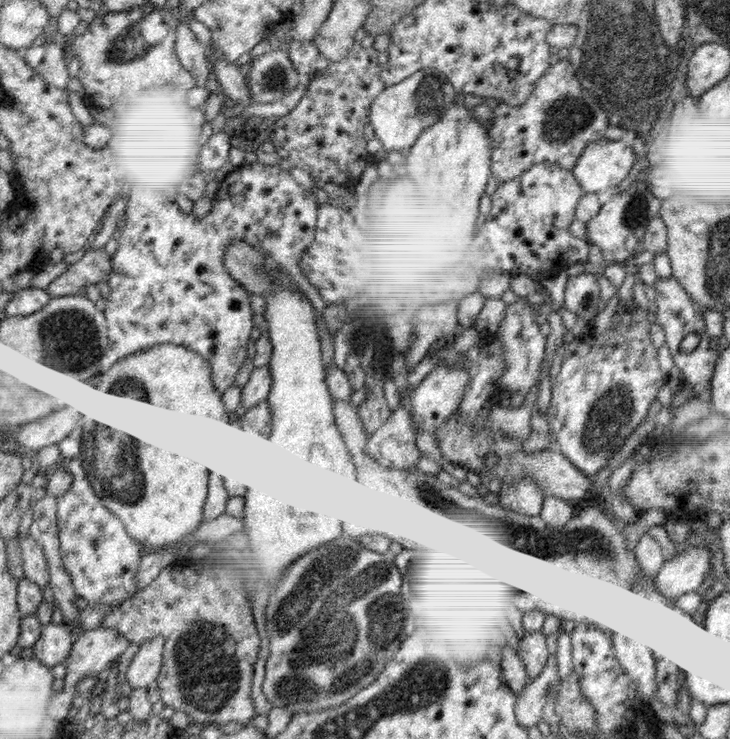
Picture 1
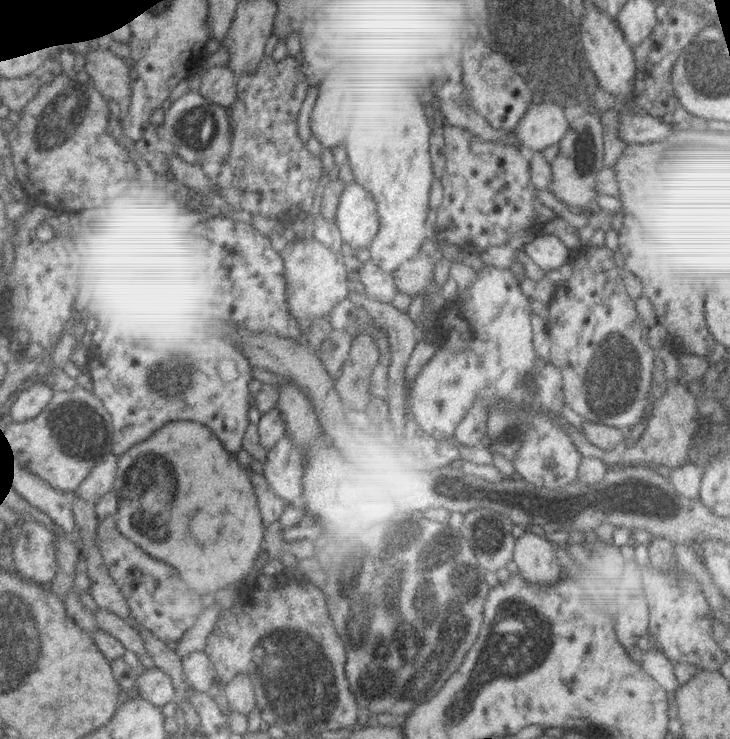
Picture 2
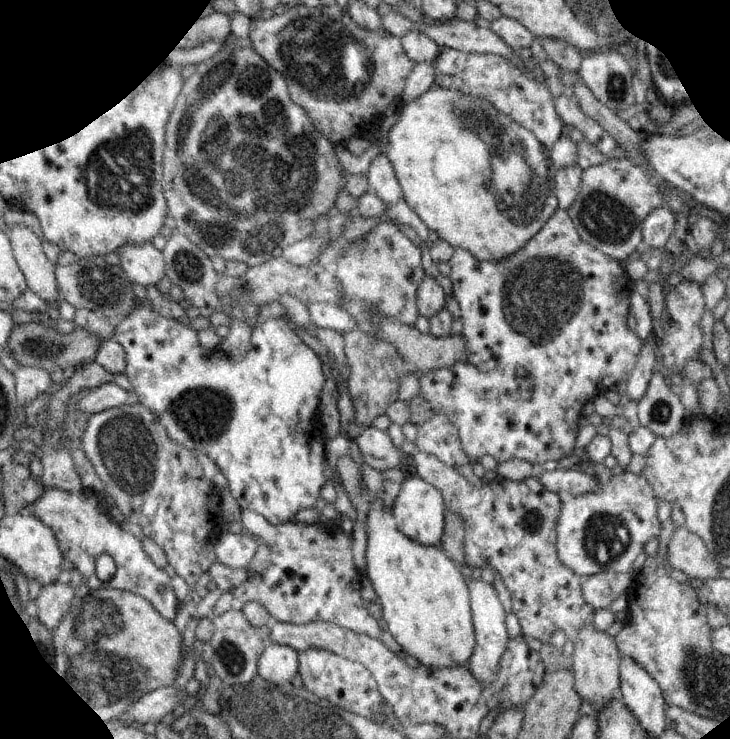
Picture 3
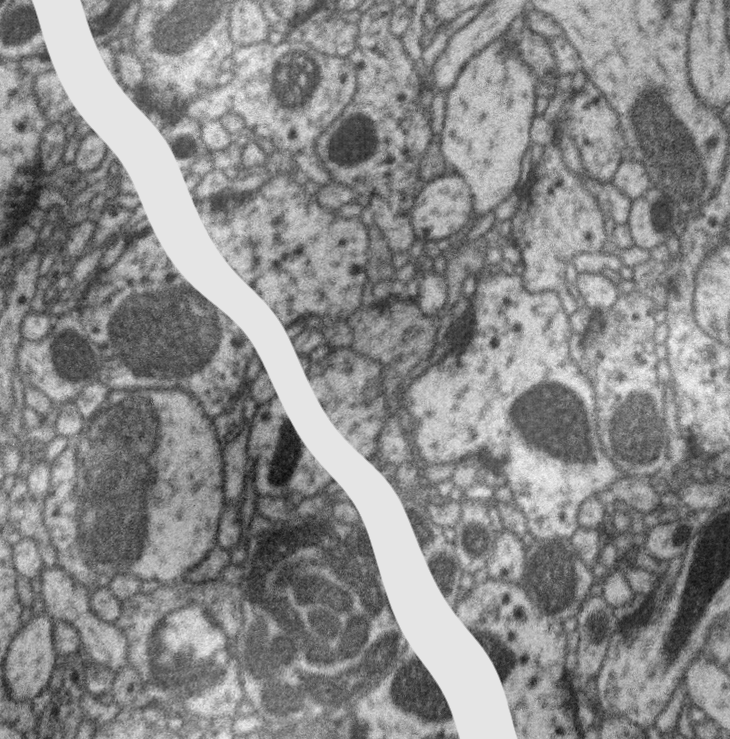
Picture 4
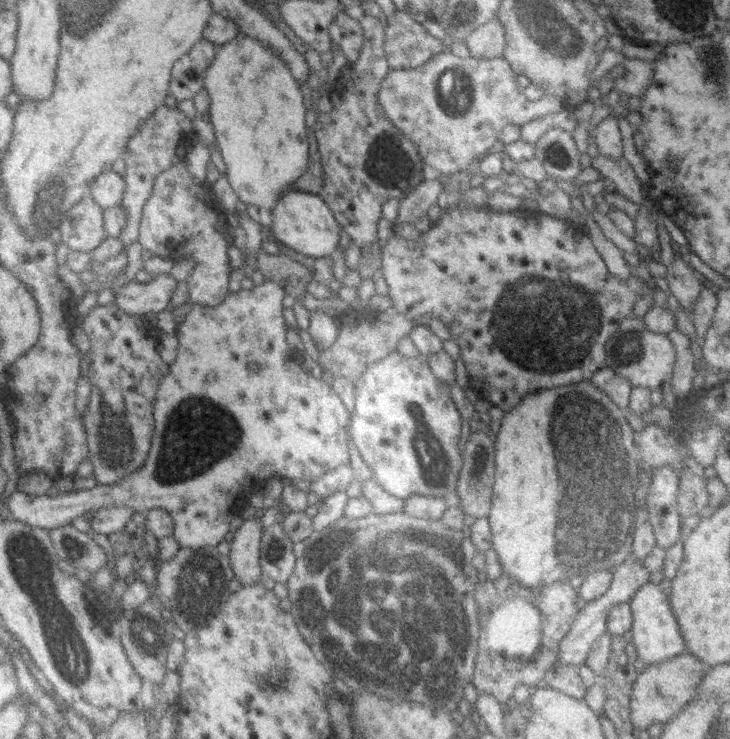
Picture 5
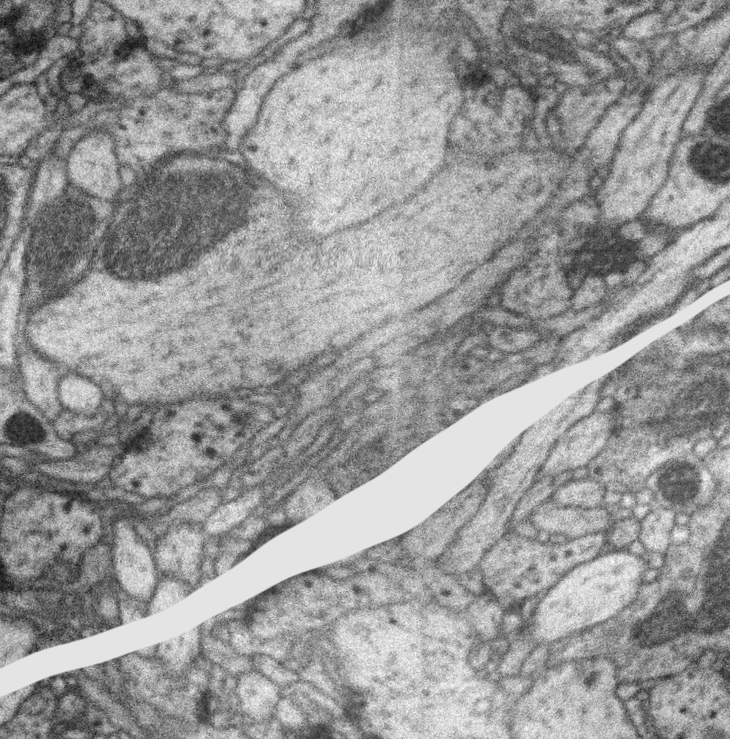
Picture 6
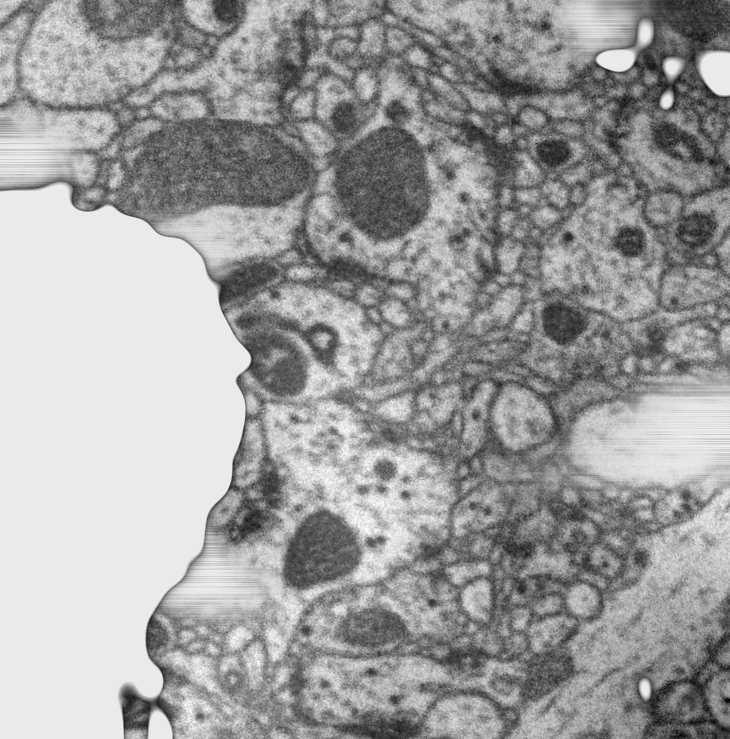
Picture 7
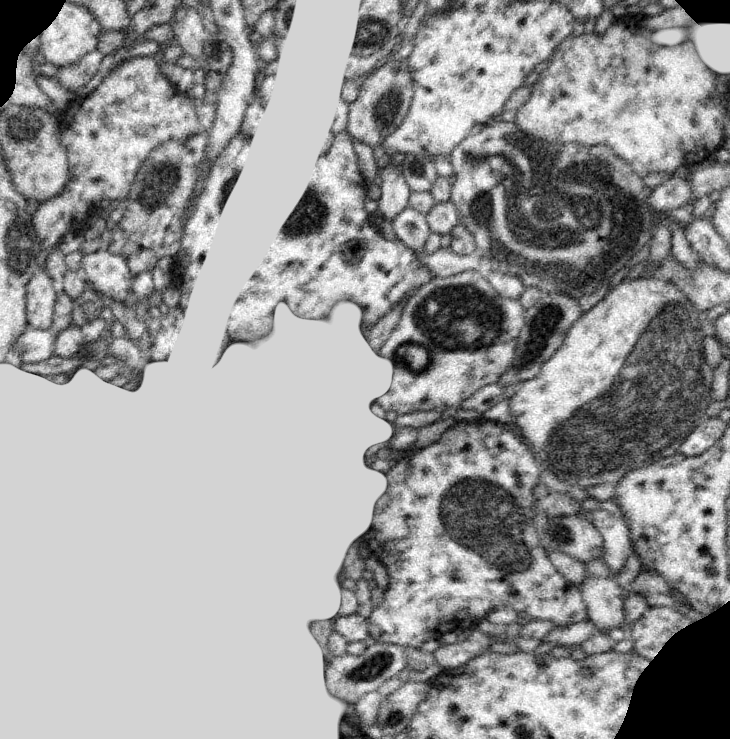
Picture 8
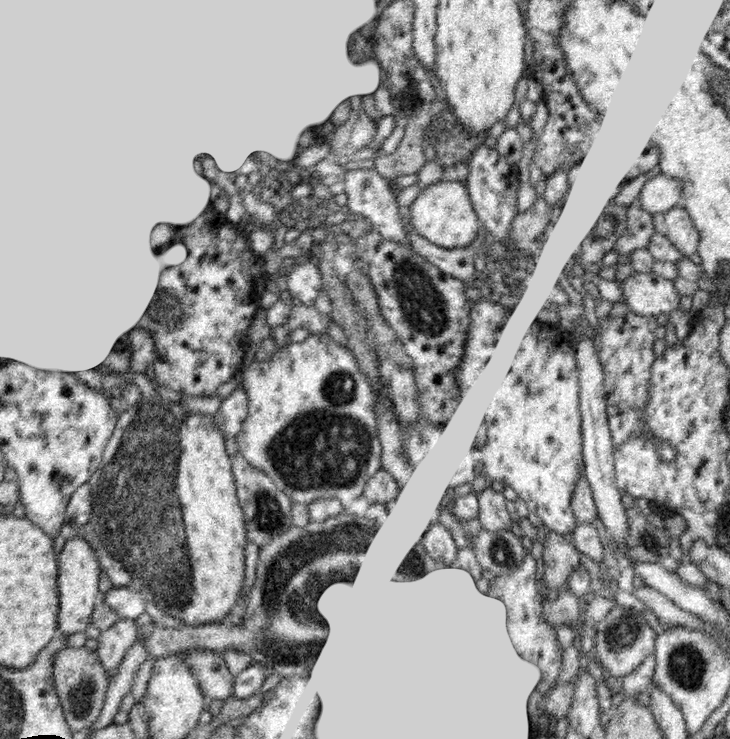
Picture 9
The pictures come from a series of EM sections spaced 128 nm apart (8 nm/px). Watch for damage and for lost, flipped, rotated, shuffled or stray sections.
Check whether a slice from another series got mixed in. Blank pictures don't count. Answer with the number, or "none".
6

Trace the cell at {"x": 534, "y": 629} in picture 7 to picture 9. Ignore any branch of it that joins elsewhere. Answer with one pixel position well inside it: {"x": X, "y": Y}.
{"x": 675, "y": 225}

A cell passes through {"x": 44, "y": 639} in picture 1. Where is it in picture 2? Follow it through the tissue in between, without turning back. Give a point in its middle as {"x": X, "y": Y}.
{"x": 156, "y": 686}

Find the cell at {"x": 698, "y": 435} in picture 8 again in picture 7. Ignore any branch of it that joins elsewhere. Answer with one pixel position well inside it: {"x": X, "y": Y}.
{"x": 174, "y": 110}

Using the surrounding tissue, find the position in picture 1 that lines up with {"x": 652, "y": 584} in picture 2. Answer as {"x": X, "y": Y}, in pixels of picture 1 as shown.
{"x": 574, "y": 671}

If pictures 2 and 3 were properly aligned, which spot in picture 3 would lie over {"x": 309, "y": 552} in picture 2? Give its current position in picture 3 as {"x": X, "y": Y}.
{"x": 353, "y": 179}

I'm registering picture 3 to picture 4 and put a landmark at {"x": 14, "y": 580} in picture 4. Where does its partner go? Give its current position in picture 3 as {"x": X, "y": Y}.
{"x": 507, "y": 20}

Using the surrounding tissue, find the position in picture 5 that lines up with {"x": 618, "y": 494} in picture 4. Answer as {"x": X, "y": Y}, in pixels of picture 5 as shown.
{"x": 139, "y": 510}

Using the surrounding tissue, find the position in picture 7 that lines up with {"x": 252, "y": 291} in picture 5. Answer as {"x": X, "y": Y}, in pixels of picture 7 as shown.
{"x": 460, "y": 468}

